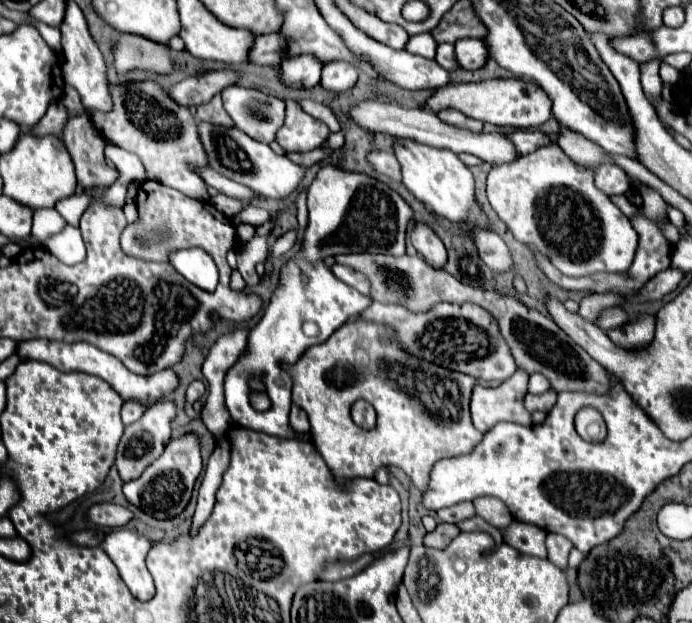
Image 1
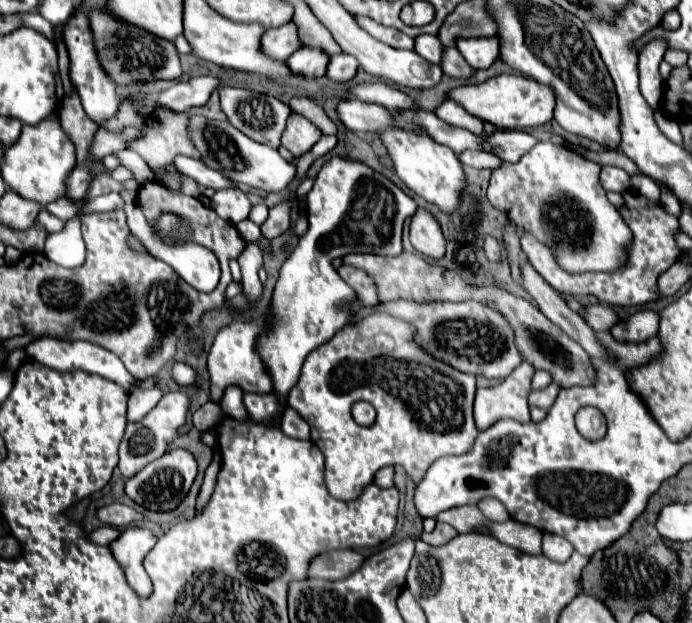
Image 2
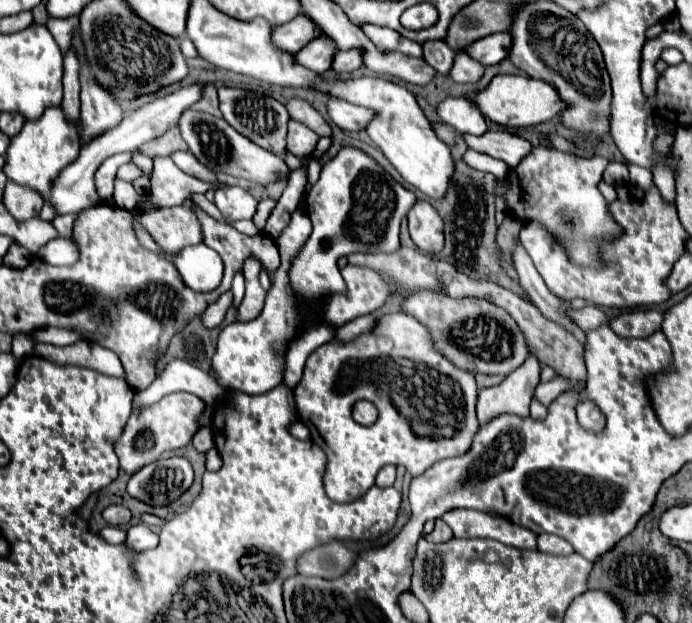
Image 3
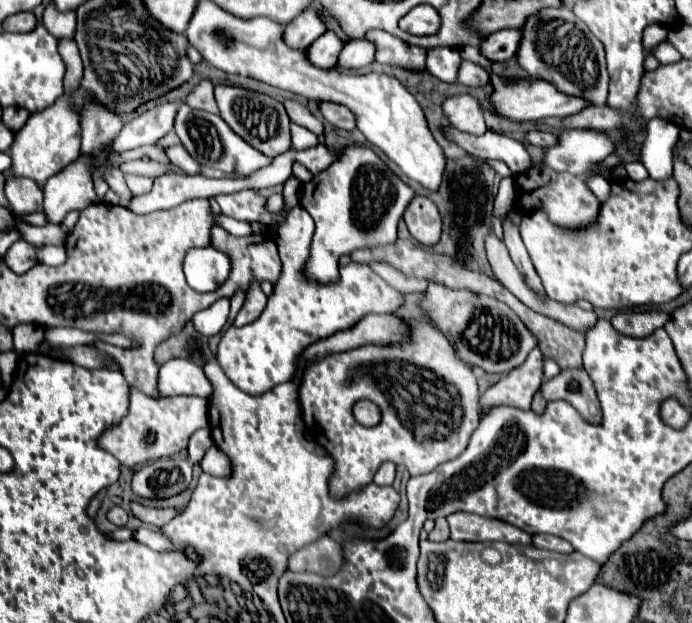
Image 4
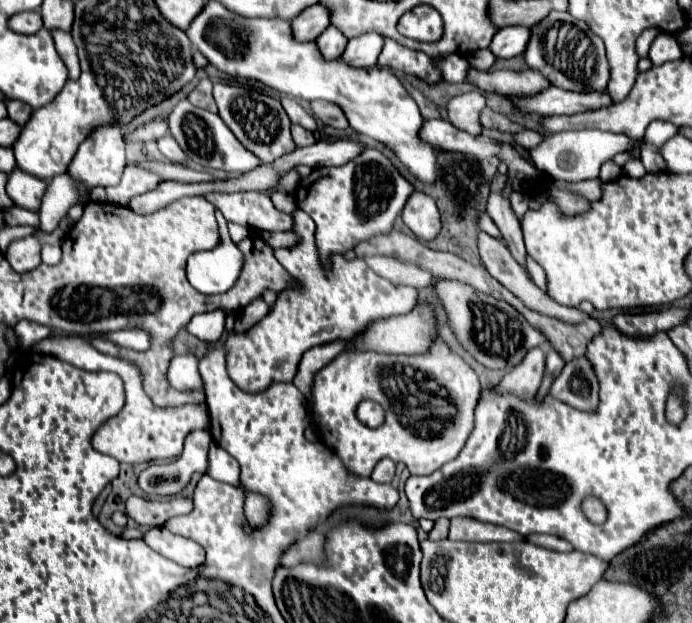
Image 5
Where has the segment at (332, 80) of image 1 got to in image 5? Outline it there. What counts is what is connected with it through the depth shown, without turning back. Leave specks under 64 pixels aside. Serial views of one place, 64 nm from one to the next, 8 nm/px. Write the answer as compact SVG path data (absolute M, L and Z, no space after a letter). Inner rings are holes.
M366 32L362 36L356 36L348 40L348 46L342 54L342 58L356 68L370 68L376 66L376 60L382 52L384 46L384 36L380 32Z

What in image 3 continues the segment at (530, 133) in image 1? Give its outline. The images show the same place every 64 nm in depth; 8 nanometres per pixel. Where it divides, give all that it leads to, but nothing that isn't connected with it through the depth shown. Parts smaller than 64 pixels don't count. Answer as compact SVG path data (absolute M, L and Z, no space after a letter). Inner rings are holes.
M488 130L482 136L464 134L464 142L476 152L504 160L510 168L516 168L530 154L530 142L506 130Z

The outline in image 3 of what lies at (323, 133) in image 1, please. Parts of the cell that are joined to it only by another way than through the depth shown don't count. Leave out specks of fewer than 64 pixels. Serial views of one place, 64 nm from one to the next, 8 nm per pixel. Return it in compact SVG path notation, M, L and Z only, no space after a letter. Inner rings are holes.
M290 120L290 124L288 124L288 152L292 152L298 158L304 158L314 152L316 140L318 140L316 132L312 132L308 126L304 126L296 120Z

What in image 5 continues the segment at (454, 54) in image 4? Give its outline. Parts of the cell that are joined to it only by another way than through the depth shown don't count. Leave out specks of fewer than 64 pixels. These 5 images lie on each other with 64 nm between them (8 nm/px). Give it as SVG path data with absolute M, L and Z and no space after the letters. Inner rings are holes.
M448 56L448 60L436 60L446 82L464 82L472 64L462 56Z

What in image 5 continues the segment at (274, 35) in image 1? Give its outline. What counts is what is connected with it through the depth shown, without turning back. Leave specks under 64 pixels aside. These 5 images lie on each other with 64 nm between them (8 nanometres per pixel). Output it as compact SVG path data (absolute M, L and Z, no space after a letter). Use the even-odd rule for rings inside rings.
M324 4L308 6L292 20L292 30L298 40L316 40L330 26L330 8Z

